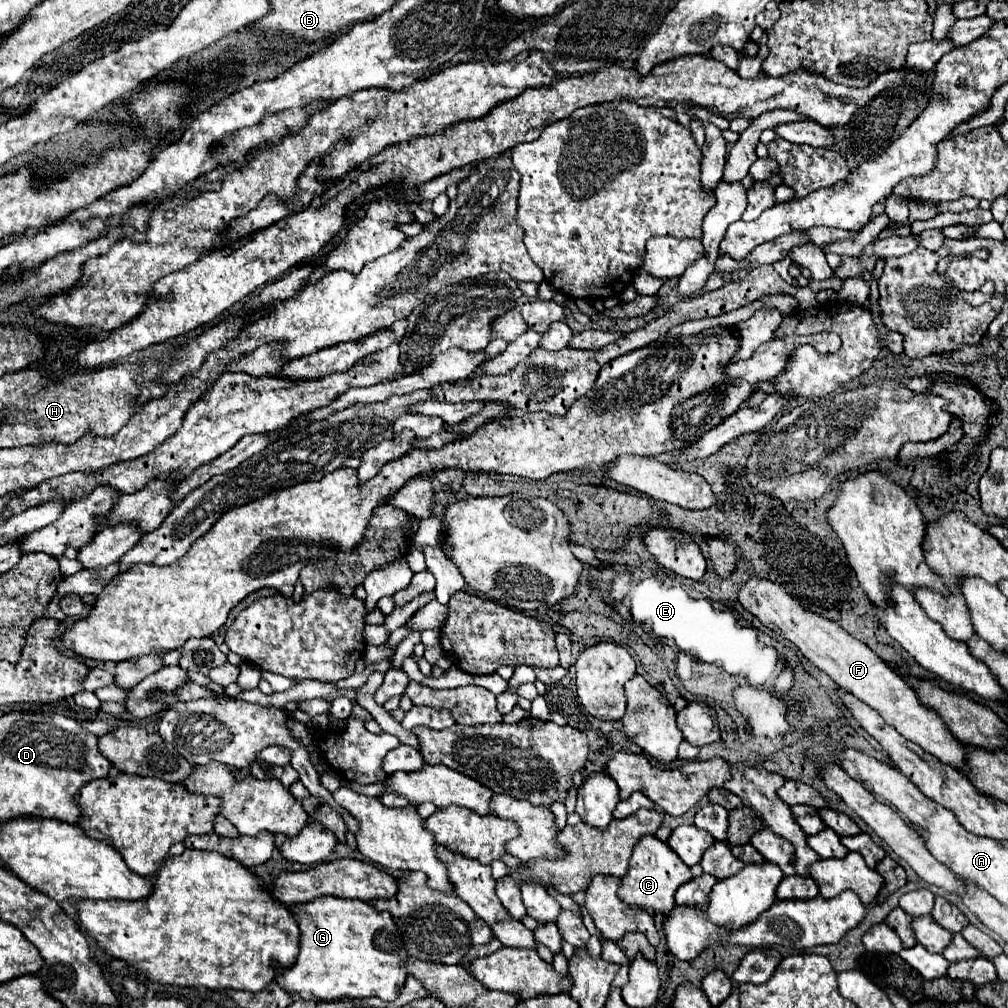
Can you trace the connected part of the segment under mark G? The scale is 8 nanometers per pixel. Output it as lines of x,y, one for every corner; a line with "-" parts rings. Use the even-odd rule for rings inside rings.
317,897
315,901
299,903
289,909
293,919
301,929
299,955
295,965
285,967
277,973
275,981
289,993
301,995
305,1001
335,1001
335,999
355,999
355,997
381,997
393,1001
397,991
403,987
407,969
403,967
403,941
397,935
395,923
387,911
375,911
371,905
359,899
343,897

